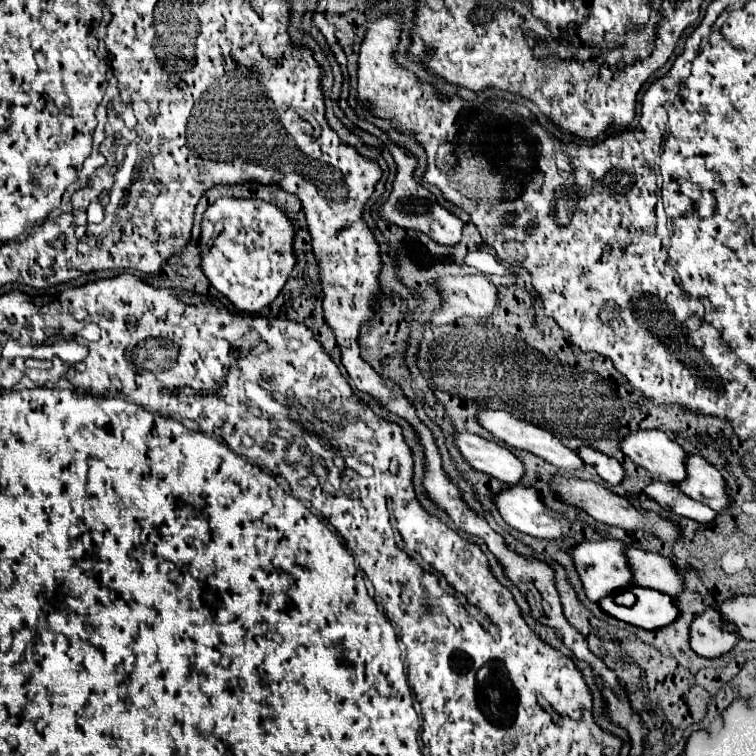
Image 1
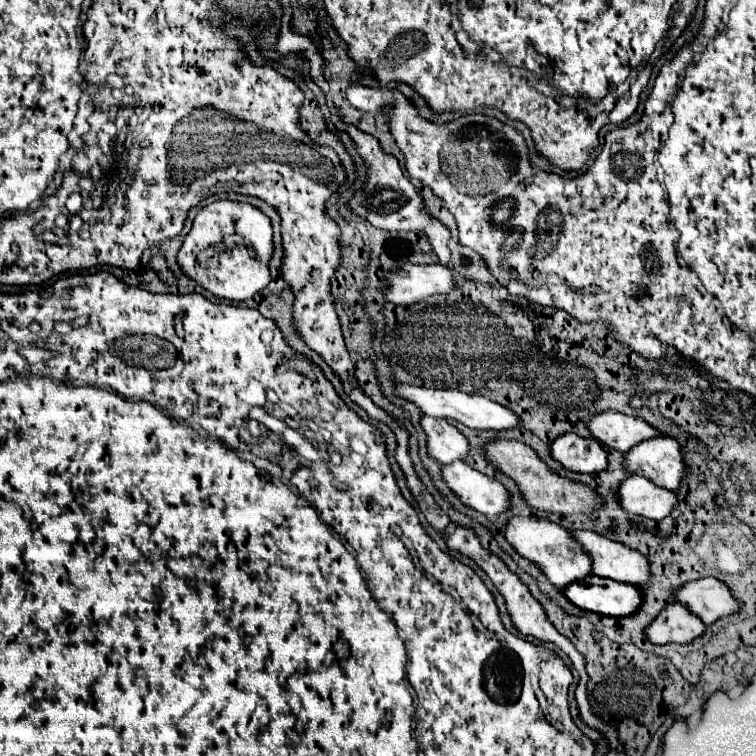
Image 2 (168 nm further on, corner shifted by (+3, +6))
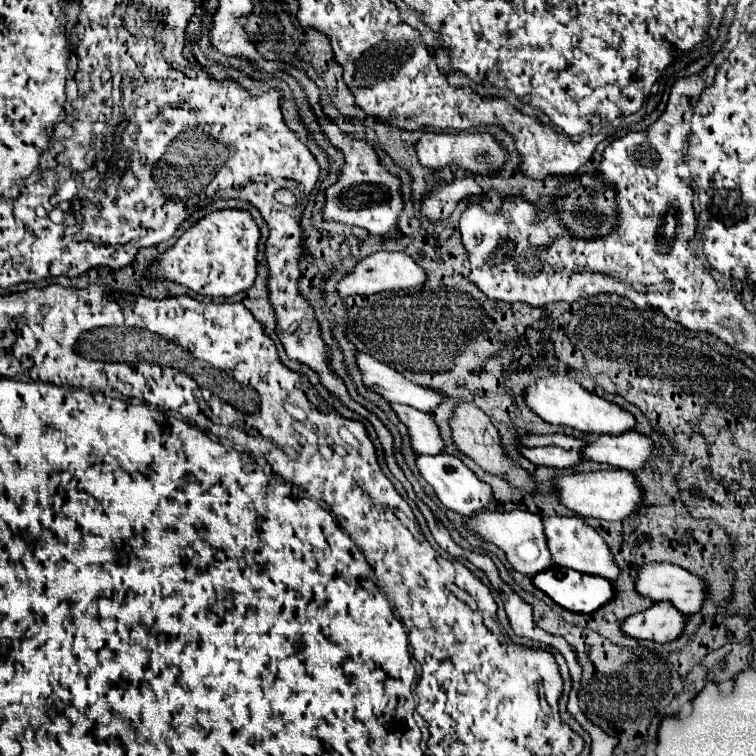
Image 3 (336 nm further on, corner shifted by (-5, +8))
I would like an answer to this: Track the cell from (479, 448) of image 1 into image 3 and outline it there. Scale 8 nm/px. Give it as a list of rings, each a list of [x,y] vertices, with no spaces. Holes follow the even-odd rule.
[[[391,404],[391,408],[399,416],[399,420],[407,426],[411,448],[415,450],[415,454],[431,454],[431,456],[441,454],[443,440],[439,436],[439,428],[435,426],[429,414],[419,412],[405,404]]]

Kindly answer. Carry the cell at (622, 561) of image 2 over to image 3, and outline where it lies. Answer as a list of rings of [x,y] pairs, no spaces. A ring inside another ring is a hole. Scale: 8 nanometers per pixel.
[[[553,516],[553,518],[543,518],[543,532],[547,536],[547,548],[551,552],[551,560],[555,566],[561,568],[571,568],[581,574],[591,574],[591,576],[601,576],[607,580],[615,580],[619,576],[619,568],[613,562],[613,556],[603,542],[601,534],[591,528],[583,518],[563,518],[563,516]]]

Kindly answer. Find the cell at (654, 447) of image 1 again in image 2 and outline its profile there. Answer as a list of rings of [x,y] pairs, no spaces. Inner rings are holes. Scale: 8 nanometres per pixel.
[[[613,410],[593,416],[587,428],[599,442],[617,452],[627,452],[631,450],[631,446],[637,446],[639,442],[661,436],[661,432],[651,424],[647,424],[645,420]]]

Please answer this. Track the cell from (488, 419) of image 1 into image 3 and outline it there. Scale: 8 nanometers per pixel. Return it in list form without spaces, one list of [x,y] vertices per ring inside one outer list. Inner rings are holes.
[[[361,352],[355,354],[355,364],[363,374],[363,384],[371,392],[383,396],[389,402],[407,404],[421,412],[431,412],[443,400],[441,392],[421,388],[409,382],[399,372],[395,372],[391,366],[375,360],[369,354],[361,354]]]

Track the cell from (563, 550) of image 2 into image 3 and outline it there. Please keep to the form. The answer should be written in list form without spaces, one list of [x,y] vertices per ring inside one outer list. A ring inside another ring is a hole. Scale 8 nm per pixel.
[[[483,508],[475,512],[475,516],[465,516],[467,528],[479,536],[483,542],[491,542],[499,550],[505,552],[505,558],[511,566],[511,570],[533,576],[537,572],[543,572],[551,568],[551,554],[547,552],[545,534],[543,534],[543,520],[537,514],[525,512],[525,510],[511,510],[511,512],[497,512]]]

